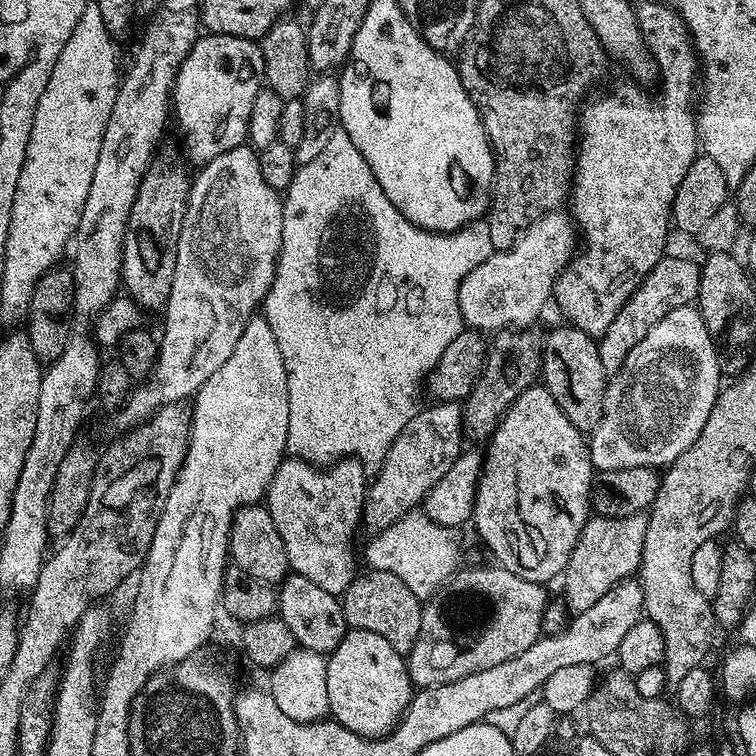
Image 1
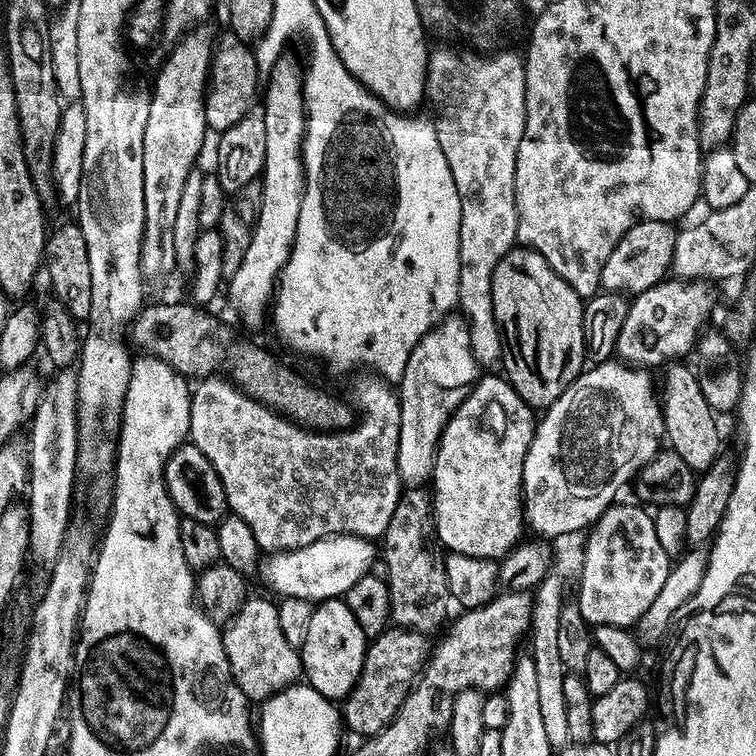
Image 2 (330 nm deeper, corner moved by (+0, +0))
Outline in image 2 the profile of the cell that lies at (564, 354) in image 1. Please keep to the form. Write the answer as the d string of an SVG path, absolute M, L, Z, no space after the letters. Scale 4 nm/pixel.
M516 246L499 260L491 282L494 298L495 320L499 324L501 343L504 349L502 366L505 377L530 407L546 410L585 371L586 345L584 342L585 301L546 262L542 254L532 248Z

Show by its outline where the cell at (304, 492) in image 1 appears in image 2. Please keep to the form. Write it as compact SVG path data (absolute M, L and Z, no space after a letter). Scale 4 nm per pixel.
M216 374L209 376L207 379L201 379L195 385L192 392L190 430L188 431L191 443L195 444L198 450L202 450L202 454L206 454L206 458L210 458L214 470L218 470L218 478L222 478L222 486L228 499L229 509L235 515L240 516L242 522L246 522L246 526L250 526L258 546L265 553L293 552L302 546L310 546L310 542L318 542L327 536L360 536L363 540L375 541L377 538L383 537L386 526L390 526L390 518L394 518L394 510L398 506L402 493L400 475L398 474L400 398L394 391L393 385L391 388L387 384L389 382L387 379L375 374L364 374L361 376L364 377L361 380L354 381L352 384L352 398L350 397L350 400L357 409L364 408L364 413L361 414L360 412L355 423L344 431L315 431L301 427L292 420L285 418L275 409L261 404L252 396L248 396L231 379L219 380L220 376Z

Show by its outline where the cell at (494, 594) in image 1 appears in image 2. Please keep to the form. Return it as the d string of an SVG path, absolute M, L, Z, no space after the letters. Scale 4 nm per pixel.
M392 626L369 643L362 674L342 704L342 719L348 732L357 732L360 738L376 736L395 718L408 691L428 663L428 640L423 632L410 632L407 628Z

